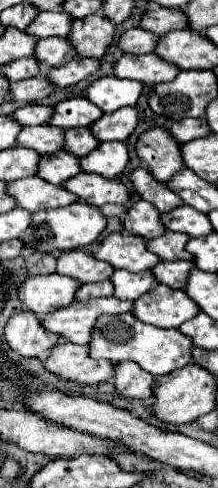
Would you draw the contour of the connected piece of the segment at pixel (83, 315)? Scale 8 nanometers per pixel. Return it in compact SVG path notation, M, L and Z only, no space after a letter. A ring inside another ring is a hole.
M117 297L73 301L69 307L45 315L43 327L69 339L71 343L91 343L93 327L101 315L133 313L133 301L121 301Z

